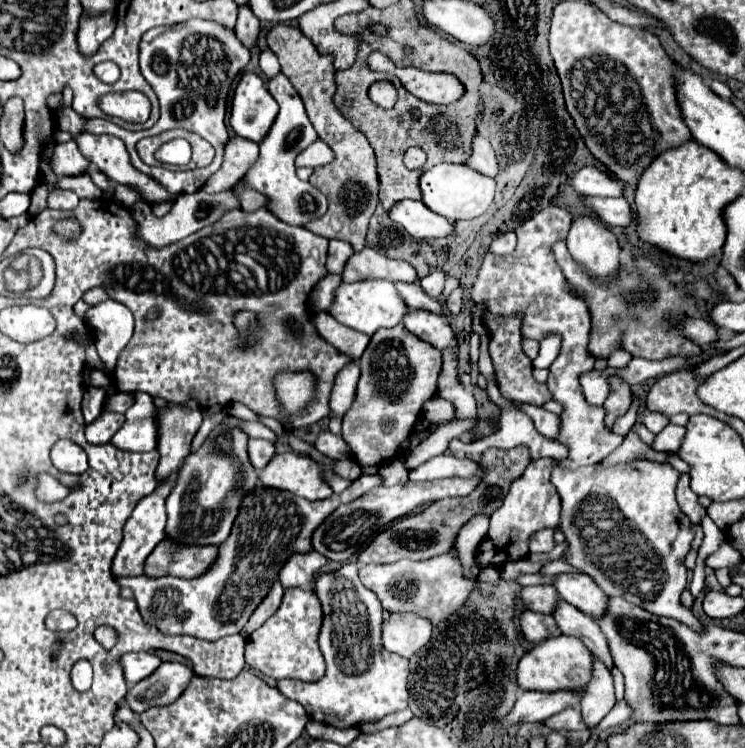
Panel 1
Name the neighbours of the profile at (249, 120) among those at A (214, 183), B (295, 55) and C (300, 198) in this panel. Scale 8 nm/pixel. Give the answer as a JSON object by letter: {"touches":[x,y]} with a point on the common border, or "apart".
{"A":{"touches":[248,139]},"B":"apart","C":{"touches":[277,110]}}

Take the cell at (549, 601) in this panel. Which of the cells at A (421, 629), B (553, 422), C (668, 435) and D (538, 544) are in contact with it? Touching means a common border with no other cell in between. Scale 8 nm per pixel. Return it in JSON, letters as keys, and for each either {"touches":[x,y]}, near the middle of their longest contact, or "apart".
{"A":"apart","B":"apart","C":"apart","D":"apart"}

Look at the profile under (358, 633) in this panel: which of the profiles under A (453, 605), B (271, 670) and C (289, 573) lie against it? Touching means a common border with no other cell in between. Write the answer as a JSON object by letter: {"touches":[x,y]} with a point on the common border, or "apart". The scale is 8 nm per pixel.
{"A":{"touches":[369,589]},"B":{"touches":[317,644]},"C":{"touches":[315,577]}}

